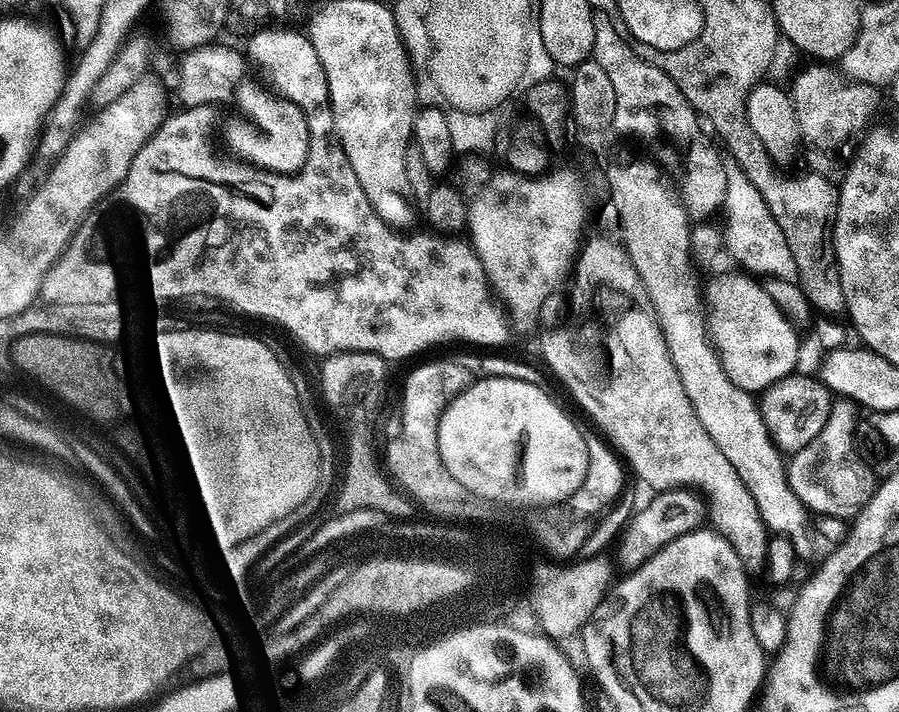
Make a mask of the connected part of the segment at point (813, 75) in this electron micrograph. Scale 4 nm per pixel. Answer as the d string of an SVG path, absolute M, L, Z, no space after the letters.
M812 62L809 68L804 68L796 76L796 81L790 84L794 110L798 114L800 127L800 142L804 160L811 171L822 174L828 180L839 182L848 173L850 161L857 155L858 141L869 131L873 123L872 115L880 104L881 89L875 84L852 79L845 75L839 67L828 62Z

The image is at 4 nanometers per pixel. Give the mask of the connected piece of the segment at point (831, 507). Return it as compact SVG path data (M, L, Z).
M851 402L833 403L826 426L818 430L818 438L802 450L791 453L787 461L788 481L809 513L833 516L833 521L848 522L870 502L878 487L878 476L856 452L854 430L858 419L857 405Z

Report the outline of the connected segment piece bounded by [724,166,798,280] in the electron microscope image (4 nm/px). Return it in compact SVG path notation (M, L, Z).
M739 166L728 169L724 205L727 212L732 213L732 220L727 226L726 248L741 264L737 265L752 274L782 274L785 280L796 280L796 263L794 254L790 254L790 246L786 246L786 234L782 234L778 222L774 222L774 214L770 214L770 206L766 206L762 194L758 194Z

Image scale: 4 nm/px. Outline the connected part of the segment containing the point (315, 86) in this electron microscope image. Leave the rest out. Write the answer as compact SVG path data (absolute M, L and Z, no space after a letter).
M265 26L249 35L246 56L249 61L260 64L263 83L273 93L296 104L328 104L328 83L322 70L322 62L318 62L318 54L303 31L295 32L284 26Z

